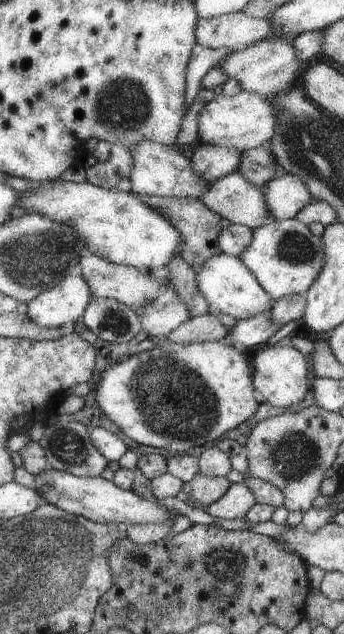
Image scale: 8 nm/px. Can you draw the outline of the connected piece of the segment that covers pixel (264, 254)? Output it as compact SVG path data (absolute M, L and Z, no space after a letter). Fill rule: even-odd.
M293 217L272 220L269 224L253 229L253 240L243 250L239 260L258 277L259 284L276 302L291 294L303 294L318 279L325 266L326 243L320 236L309 231L309 226Z

